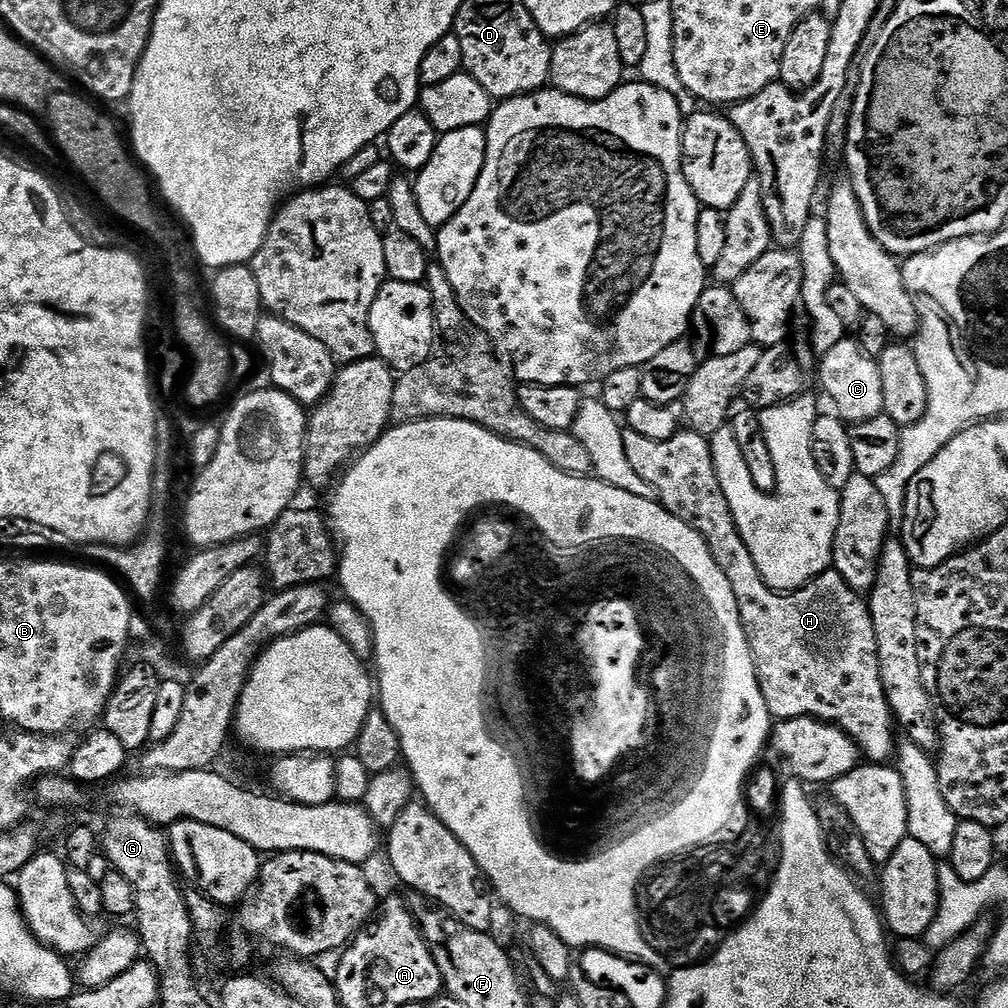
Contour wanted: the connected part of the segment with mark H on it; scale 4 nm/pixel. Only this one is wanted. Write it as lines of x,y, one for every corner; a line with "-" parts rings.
681,430
666,442
654,442
654,438
642,438
642,434
625,431
624,445
632,474
649,484
655,499
667,512
674,514
674,518
682,518
682,522
690,525
704,539
710,554
714,554
714,562
718,562
722,574
726,574
734,590
734,598
738,598
738,614
750,642
756,677
762,698
766,698
768,713
776,720
799,716
827,720
829,724
837,724
856,743
865,761
873,764
891,761
898,740
896,736
892,737
894,717
882,686
878,642
874,638
874,622
870,618
865,597
855,592
842,578
842,574
835,570
823,572
797,592
781,594
766,586
758,574
758,566
754,566
754,558
750,558
746,542
742,542
742,534
734,522
734,514
730,514
726,494
722,494
722,486
718,486
709,437
699,436
691,430

